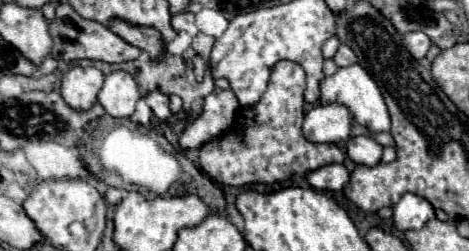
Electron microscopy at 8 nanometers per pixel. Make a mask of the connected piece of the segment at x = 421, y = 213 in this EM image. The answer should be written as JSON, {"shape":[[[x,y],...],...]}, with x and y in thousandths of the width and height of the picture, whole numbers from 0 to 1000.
{"shape":[[[861,773],[836,837],[840,837],[840,900],[853,924],[896,916],[913,876],[925,869],[925,829],[917,821],[917,805],[887,773]]]}

